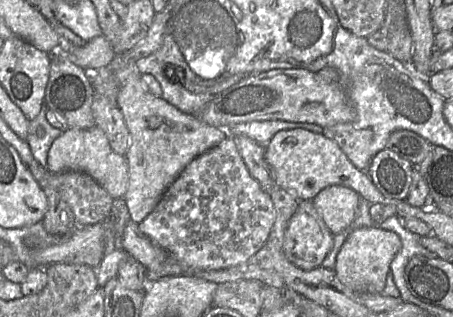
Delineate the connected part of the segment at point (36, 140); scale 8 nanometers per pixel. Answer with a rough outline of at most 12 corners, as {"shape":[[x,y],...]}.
{"shape":[[44,104],[30,122],[26,142],[47,168],[48,152],[63,131],[51,126]]}

